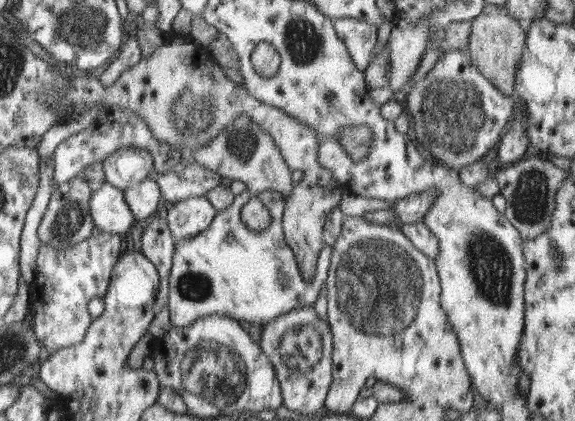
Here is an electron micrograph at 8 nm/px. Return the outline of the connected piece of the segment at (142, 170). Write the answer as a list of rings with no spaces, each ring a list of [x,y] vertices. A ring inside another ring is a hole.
[[[129,146],[119,148],[103,159],[105,181],[125,190],[132,183],[149,178],[154,171],[154,157],[145,148]]]

